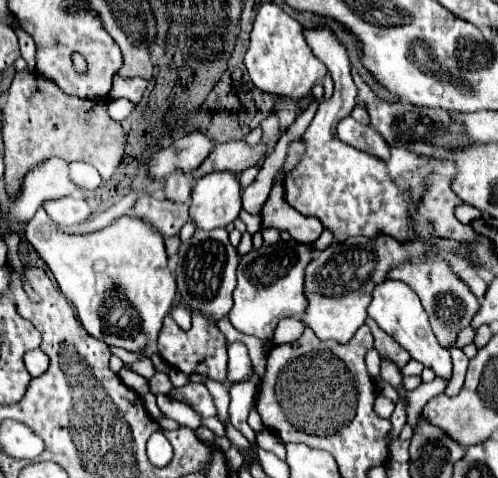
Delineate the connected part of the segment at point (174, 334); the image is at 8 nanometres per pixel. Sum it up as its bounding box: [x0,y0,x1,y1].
[159,313,227,383]

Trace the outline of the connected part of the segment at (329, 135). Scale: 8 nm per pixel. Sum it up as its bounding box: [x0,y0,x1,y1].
[283,27,415,243]

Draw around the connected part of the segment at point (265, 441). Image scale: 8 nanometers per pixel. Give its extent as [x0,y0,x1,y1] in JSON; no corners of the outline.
[257,427,285,459]

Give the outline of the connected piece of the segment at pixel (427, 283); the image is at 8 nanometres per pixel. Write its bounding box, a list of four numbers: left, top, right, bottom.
[387,251,479,347]

